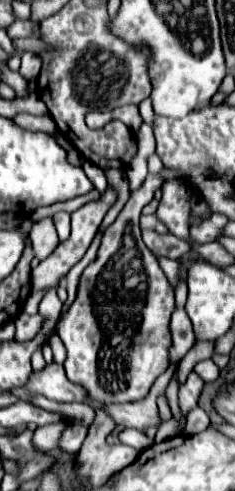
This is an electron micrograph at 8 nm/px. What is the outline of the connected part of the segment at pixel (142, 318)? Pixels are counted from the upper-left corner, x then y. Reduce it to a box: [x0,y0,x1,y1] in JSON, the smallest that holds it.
[57,168,181,404]

